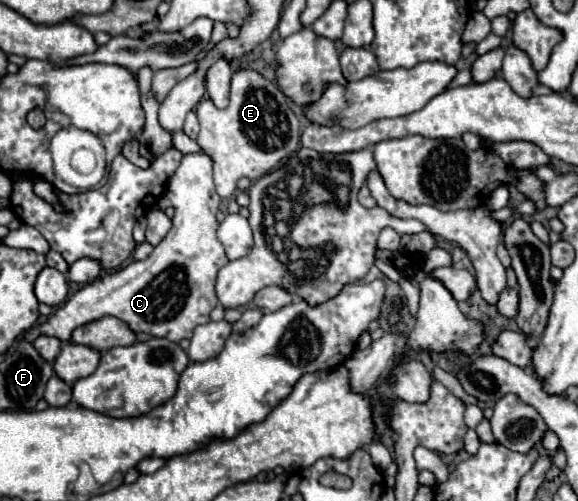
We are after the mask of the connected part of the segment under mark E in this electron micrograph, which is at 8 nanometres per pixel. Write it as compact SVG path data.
M246 68L246 70L236 70L232 74L232 90L230 90L228 108L220 110L210 100L204 98L198 104L196 114L200 122L200 132L198 132L196 142L214 160L214 184L216 184L216 192L222 198L232 198L236 194L236 182L240 178L246 176L250 180L258 180L260 176L272 172L280 164L282 158L294 156L300 146L300 122L290 106L290 100L282 94L282 90L274 82L266 80L258 70Z

